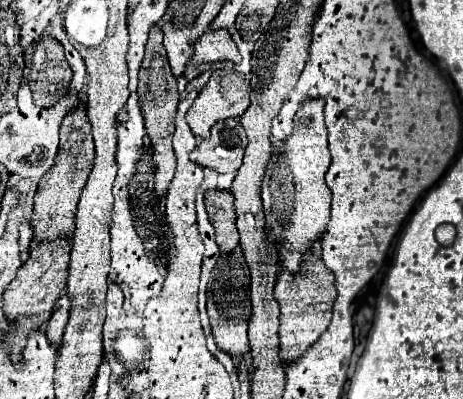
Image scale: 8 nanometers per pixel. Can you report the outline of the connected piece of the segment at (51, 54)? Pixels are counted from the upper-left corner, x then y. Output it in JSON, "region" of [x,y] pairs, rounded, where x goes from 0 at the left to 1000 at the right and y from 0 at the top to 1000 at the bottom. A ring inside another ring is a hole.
{"region":[[[89,98],[54,123],[50,203],[71,228],[71,253],[84,268],[110,268],[145,233],[153,168],[136,138],[136,113],[119,98]]]}

